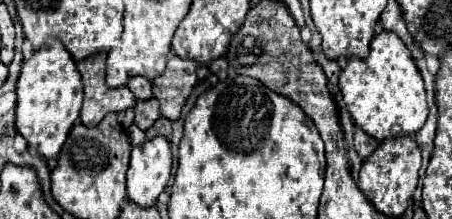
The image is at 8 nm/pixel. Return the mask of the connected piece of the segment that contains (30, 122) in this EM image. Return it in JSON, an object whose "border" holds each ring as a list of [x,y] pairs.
{"border":[[[49,39],[45,47],[33,53],[29,61],[23,63],[17,81],[17,131],[27,139],[45,159],[59,159],[61,147],[73,129],[83,101],[83,83],[75,67],[73,57],[63,47],[59,39]]]}

